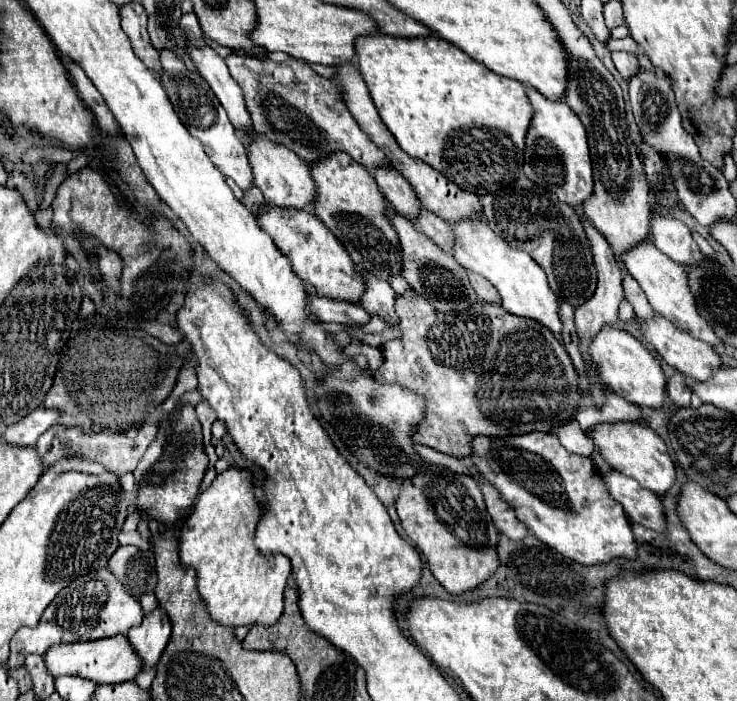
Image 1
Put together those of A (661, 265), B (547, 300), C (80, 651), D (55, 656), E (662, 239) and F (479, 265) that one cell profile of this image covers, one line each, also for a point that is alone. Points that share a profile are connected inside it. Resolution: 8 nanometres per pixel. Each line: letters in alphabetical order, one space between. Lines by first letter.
A
B F
C D
E

